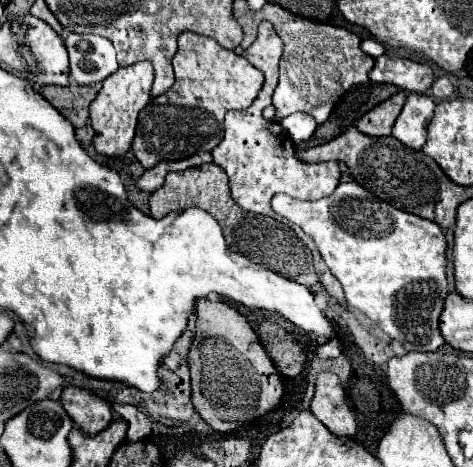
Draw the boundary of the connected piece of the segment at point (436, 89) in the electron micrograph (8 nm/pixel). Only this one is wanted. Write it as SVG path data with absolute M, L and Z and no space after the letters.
M438 77L438 79L432 83L432 87L430 87L430 95L436 97L436 99L446 99L446 97L450 97L452 93L454 93L454 85L450 83L448 77Z

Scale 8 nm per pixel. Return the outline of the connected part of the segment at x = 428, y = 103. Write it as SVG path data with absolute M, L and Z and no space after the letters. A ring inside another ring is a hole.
M410 93L392 127L392 137L412 149L422 149L426 143L426 127L434 113L434 101L422 93Z

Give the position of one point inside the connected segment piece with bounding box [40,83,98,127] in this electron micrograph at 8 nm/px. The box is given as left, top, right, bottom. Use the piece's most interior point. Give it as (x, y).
(72, 101)

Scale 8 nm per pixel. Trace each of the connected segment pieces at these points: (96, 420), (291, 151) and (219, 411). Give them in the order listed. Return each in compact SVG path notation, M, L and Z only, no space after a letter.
M64 387L60 401L68 417L74 421L74 425L86 435L100 433L112 421L110 403L86 389Z
M262 21L258 27L258 39L244 49L244 57L258 69L264 69L264 87L258 95L258 99L242 111L228 111L224 119L224 137L212 149L214 163L226 169L230 177L230 189L232 199L250 213L268 215L272 219L278 219L270 207L270 199L276 193L286 193L296 199L320 199L326 195L332 195L336 185L340 183L340 165L336 161L326 163L304 163L296 157L296 149L288 133L280 123L266 121L262 115L262 109L272 103L272 93L278 83L278 61L284 51L284 43L274 31L274 27L268 21Z
M200 299L200 303L196 303L196 317L198 317L196 335L188 353L188 365L190 365L190 377L192 377L192 403L194 403L194 409L200 413L200 417L214 431L228 433L278 409L288 389L284 385L284 379L272 365L266 349L260 345L258 335L254 333L250 323L234 307L222 301L210 301L210 299Z

